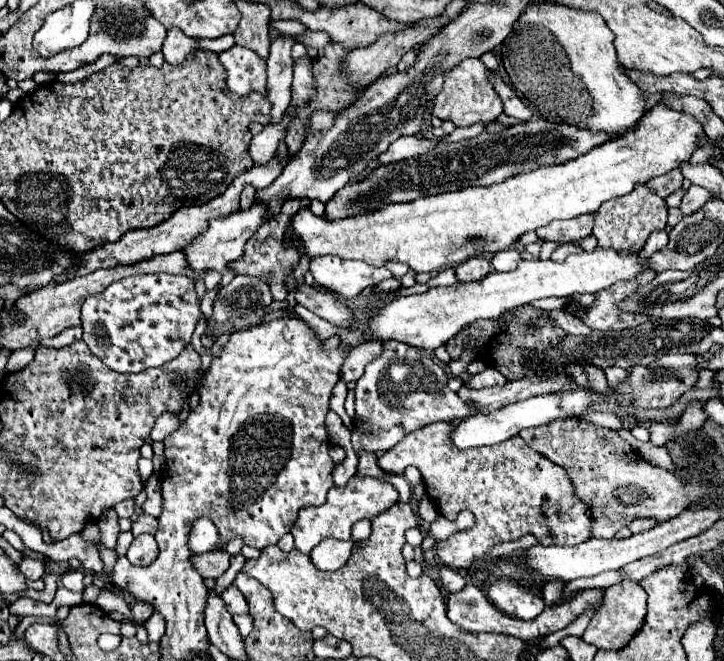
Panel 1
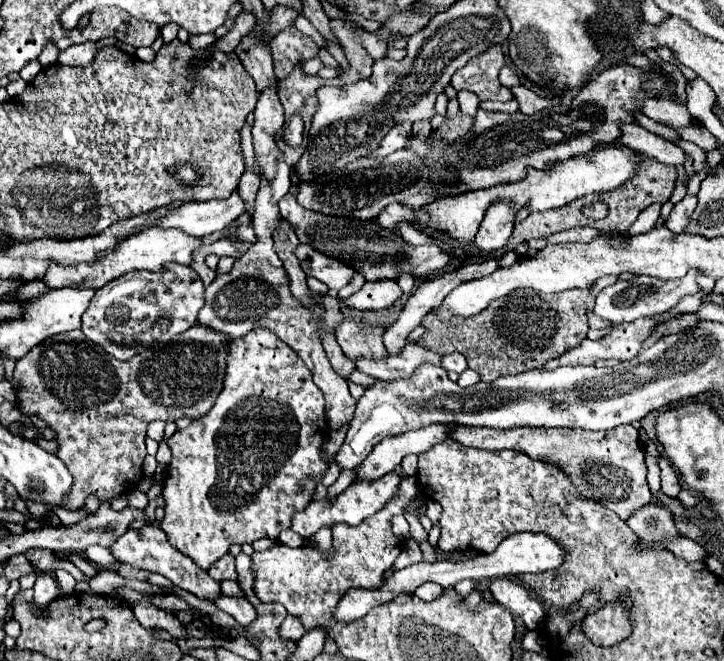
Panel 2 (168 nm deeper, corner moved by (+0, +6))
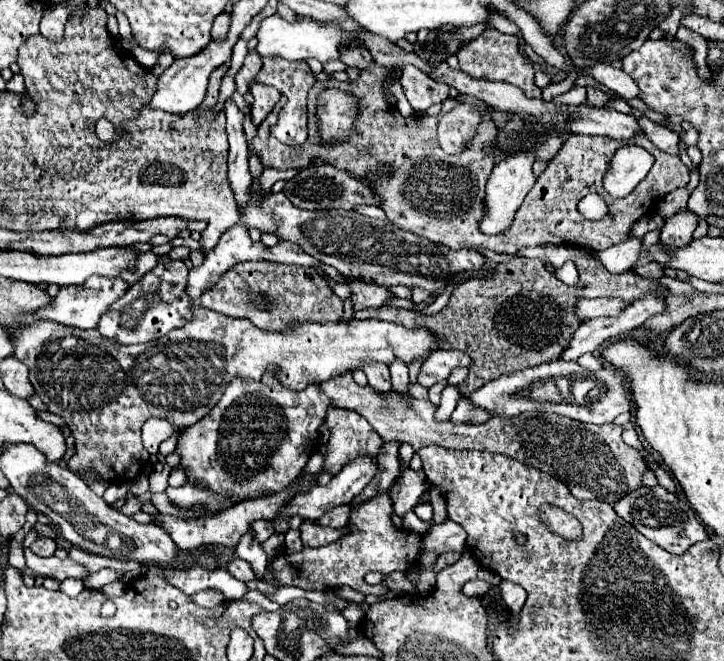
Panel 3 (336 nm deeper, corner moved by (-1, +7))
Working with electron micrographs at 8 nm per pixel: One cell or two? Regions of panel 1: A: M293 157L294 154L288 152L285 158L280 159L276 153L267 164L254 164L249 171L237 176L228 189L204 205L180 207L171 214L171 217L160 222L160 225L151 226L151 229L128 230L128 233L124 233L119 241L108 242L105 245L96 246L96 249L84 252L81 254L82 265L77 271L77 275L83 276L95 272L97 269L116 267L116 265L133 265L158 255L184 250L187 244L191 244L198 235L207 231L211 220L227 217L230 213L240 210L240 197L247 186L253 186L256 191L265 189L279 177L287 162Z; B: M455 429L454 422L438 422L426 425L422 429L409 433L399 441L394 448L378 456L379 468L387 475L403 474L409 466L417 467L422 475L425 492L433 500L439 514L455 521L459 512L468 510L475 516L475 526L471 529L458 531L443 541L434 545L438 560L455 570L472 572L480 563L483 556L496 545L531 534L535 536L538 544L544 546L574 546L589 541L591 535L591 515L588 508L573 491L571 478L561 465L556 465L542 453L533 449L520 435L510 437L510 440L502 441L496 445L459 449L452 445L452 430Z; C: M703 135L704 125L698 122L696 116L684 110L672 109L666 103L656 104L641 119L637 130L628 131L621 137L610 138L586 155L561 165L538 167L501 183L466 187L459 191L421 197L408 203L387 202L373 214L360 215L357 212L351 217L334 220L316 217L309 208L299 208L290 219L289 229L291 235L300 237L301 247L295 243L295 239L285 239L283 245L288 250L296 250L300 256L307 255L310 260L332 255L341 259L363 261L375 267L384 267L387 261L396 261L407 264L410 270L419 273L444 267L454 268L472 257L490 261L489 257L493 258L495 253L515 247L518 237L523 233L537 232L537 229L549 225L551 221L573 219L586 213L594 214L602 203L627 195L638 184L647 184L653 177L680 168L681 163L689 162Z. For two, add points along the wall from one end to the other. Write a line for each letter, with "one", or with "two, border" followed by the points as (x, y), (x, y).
A: one
B: one
C: one

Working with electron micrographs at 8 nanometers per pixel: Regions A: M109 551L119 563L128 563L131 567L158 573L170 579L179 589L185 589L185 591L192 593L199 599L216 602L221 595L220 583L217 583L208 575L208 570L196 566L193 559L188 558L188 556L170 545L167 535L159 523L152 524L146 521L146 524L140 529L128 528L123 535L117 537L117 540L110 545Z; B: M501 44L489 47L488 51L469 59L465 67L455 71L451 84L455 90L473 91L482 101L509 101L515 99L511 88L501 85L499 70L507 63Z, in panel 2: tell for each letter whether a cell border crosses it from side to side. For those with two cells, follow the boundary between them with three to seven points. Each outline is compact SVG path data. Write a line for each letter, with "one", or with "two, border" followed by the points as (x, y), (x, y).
A: one
B: one

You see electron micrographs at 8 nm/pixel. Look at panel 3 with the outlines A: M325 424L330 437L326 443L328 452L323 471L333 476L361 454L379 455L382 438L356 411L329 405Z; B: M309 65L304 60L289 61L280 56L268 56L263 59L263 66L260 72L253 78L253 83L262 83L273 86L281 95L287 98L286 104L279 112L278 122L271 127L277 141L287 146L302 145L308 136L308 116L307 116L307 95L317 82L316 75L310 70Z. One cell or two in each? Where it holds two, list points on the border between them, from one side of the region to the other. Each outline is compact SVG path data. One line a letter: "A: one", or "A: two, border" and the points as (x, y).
A: one
B: one

